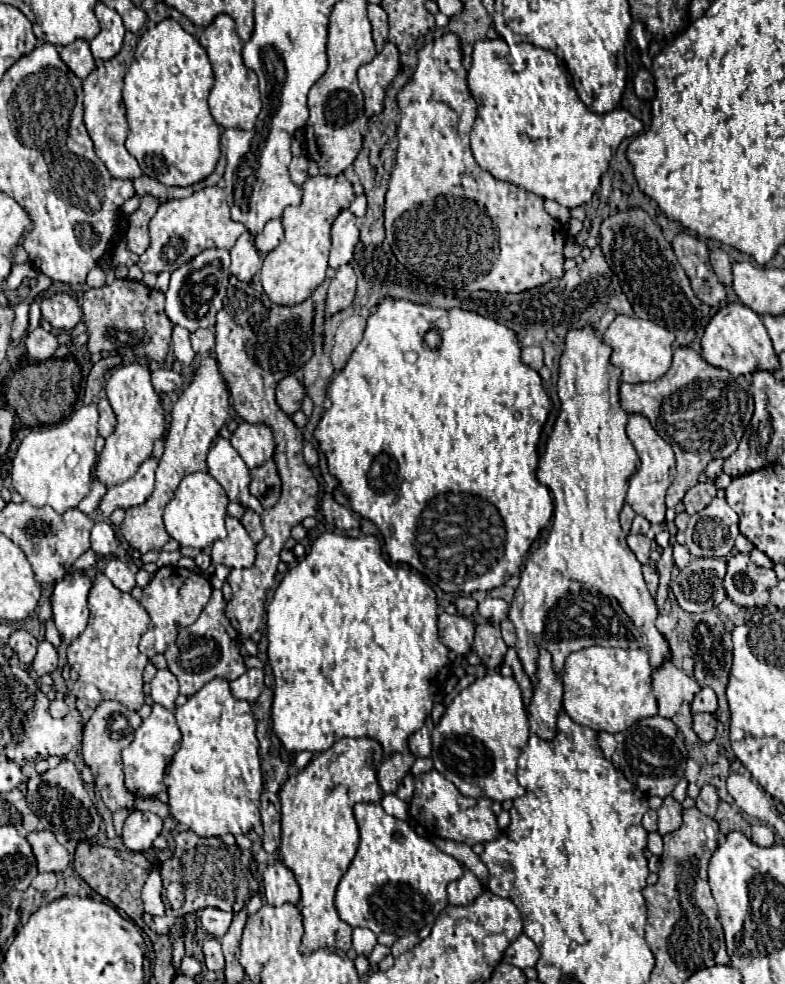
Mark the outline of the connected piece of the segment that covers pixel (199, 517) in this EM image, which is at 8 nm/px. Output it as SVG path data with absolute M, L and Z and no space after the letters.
M207 471L189 473L183 477L183 481L175 491L175 497L165 507L163 513L165 529L181 547L205 549L207 545L213 545L213 541L223 539L227 535L225 531L227 505L229 505L227 493L215 477L211 477Z

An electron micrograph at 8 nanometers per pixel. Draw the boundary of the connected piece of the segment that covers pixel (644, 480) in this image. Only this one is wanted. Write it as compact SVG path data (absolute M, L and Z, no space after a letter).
M629 415L627 437L631 439L631 443L637 451L637 455L639 455L641 467L629 481L629 491L627 491L625 501L631 505L631 509L637 515L645 517L649 523L653 523L653 525L663 523L665 521L665 493L667 493L667 489L669 489L669 485L673 483L673 477L675 477L673 449L671 449L669 443L665 443L655 433L655 429L649 425L649 419L643 417L643 415Z

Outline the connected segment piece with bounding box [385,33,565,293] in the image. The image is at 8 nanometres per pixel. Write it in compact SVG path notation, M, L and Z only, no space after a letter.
M453 33L443 35L443 37L435 39L433 45L425 45L425 47L419 51L419 65L417 65L417 71L415 71L415 75L409 79L409 83L399 91L397 99L399 99L399 109L401 109L401 123L399 123L399 129L397 129L399 149L397 149L395 167L393 167L393 171L391 171L389 189L387 189L387 201L385 201L385 231L387 231L387 241L391 243L391 251L393 251L393 255L397 257L397 261L403 263L403 265L405 265L409 271L413 271L417 277L423 277L425 281L431 279L431 285L433 285L433 281L437 279L437 285L439 285L439 287L445 287L445 289L465 289L465 291L479 291L479 289L483 289L483 291L491 291L491 293L493 293L493 291L495 291L495 293L521 293L521 291L525 291L525 289L533 289L533 287L537 287L537 285L545 285L545 283L549 283L549 281L553 281L553 279L559 279L559 277L563 275L563 261L565 261L565 257L563 257L563 245L565 245L565 229L563 229L563 225L545 213L545 209L543 209L543 199L541 199L539 195L529 193L529 191L525 191L525 189L521 189L521 187L515 187L515 185L511 185L511 183L505 183L505 181L495 179L491 173L483 171L483 169L475 163L475 159L473 159L473 153L471 153L471 147L469 147L469 131L471 131L473 121L475 121L475 115L477 115L477 103L475 103L475 99L473 99L471 91L469 91L469 85L467 85L467 71L465 71L463 65L461 65L461 49L459 49L459 37L457 37L457 35L453 35Z

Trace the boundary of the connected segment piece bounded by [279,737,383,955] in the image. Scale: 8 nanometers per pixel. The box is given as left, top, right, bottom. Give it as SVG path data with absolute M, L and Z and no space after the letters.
M341 739L337 741L331 749L319 753L313 757L313 761L299 771L297 775L289 777L285 785L279 791L281 799L281 857L283 865L293 871L299 889L301 889L301 913L303 913L303 927L305 935L301 941L301 953L313 953L321 947L331 947L331 949L343 949L345 953L353 947L351 945L351 931L353 927L341 921L335 909L335 891L337 885L347 871L349 863L353 861L357 847L359 847L359 829L353 817L353 805L359 801L369 801L369 803L379 803L383 797L383 791L377 783L377 769L383 763L383 749L377 741L373 739Z

